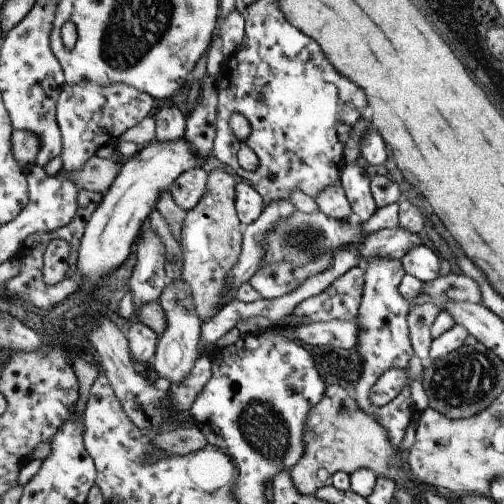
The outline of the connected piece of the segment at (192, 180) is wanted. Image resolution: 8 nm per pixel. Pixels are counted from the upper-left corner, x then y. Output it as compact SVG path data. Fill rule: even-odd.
M202 167L192 168L178 176L169 189L174 203L186 212L192 210L204 195L207 177Z

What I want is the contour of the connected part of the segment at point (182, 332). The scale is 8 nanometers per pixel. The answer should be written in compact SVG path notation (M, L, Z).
M182 279L166 284L158 302L166 312L166 330L159 338L152 368L158 372L158 376L166 379L170 384L180 384L184 382L184 378L190 374L196 360L201 356L198 342L200 342L202 321L196 314L190 286L182 282Z

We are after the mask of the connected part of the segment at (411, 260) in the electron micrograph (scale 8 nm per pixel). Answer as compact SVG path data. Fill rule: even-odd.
M429 243L410 248L404 254L401 262L404 264L406 275L414 276L422 283L440 278L442 258L432 251L432 246Z

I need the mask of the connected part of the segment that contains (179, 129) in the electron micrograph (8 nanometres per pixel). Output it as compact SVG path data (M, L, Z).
M172 102L161 103L153 115L157 129L156 142L174 142L185 138L186 117Z

